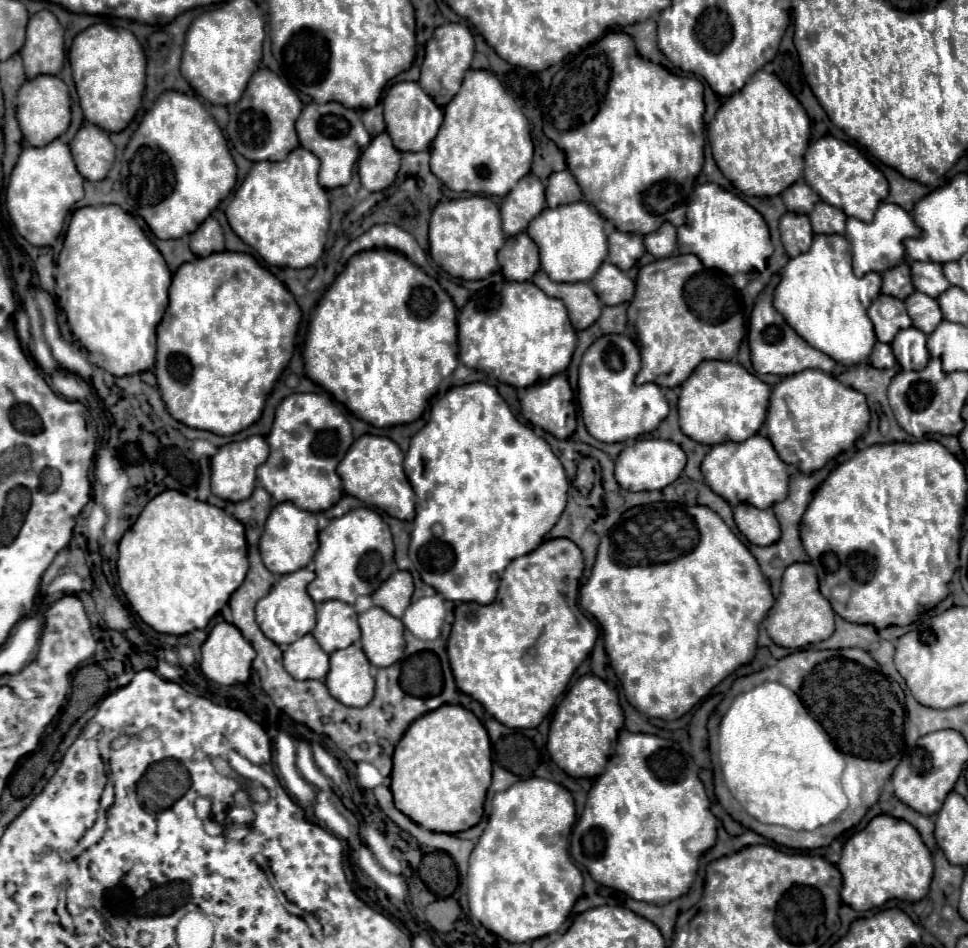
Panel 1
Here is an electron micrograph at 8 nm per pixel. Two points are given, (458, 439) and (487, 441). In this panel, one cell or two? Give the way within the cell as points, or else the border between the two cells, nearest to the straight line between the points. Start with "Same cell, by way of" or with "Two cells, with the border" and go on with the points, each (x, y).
Same cell, by way of (472, 441)

